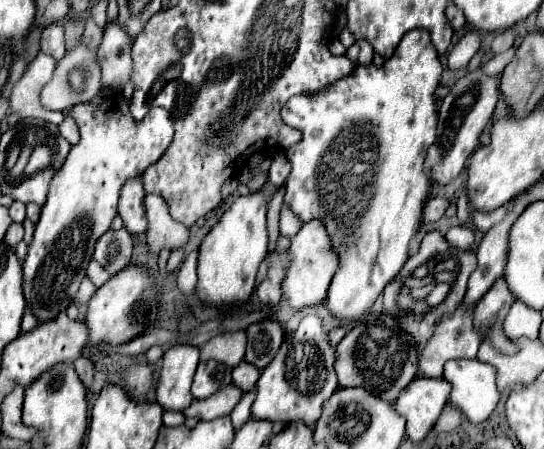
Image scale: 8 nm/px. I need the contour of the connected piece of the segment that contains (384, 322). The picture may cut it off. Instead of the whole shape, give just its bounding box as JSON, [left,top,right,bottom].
[335,314,419,402]

